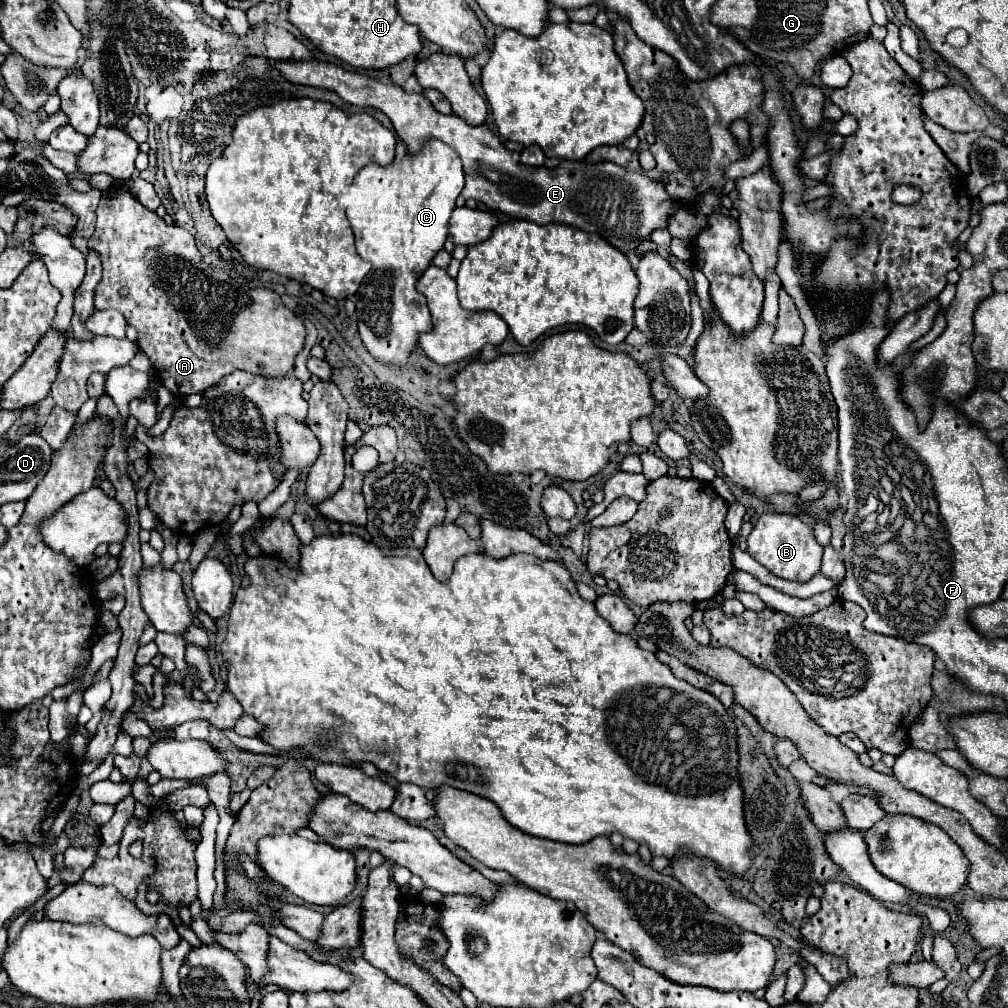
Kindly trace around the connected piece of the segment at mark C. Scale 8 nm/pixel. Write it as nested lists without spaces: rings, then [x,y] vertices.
[[[436,139],[426,143],[424,149],[420,149],[416,155],[406,155],[402,161],[394,161],[386,167],[366,165],[350,185],[346,215],[356,237],[356,251],[372,261],[372,269],[364,277],[358,293],[352,295],[352,301],[356,303],[358,329],[368,353],[386,365],[396,365],[400,369],[406,367],[412,351],[418,349],[420,333],[432,331],[430,309],[426,305],[426,297],[416,291],[416,281],[420,273],[428,269],[432,257],[442,249],[446,241],[448,221],[462,187],[464,173],[460,157],[456,155],[456,151],[452,151],[448,145],[440,145],[440,141]]]

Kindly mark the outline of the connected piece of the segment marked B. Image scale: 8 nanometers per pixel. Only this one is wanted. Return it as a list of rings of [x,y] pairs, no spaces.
[[[790,513],[760,515],[748,537],[748,553],[774,575],[800,583],[810,581],[820,571],[822,559],[822,547],[814,539],[814,529],[806,525],[798,515]]]

